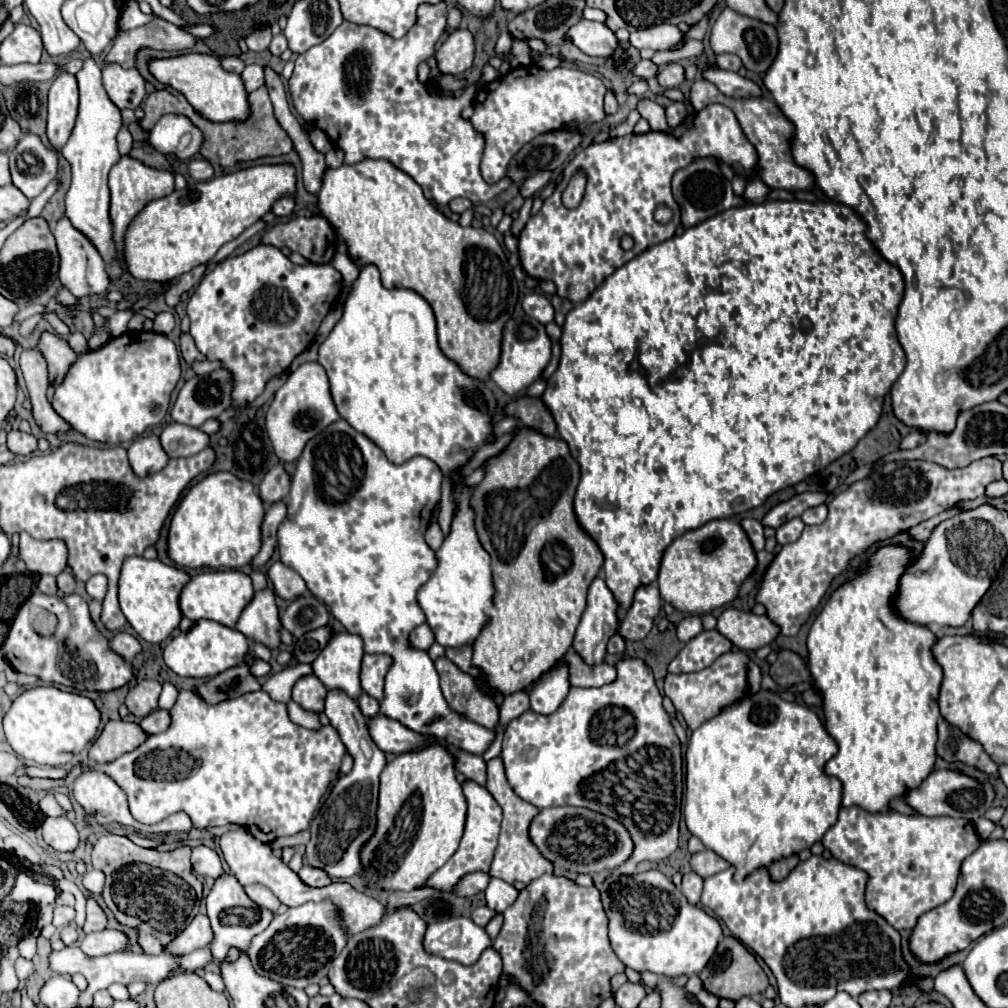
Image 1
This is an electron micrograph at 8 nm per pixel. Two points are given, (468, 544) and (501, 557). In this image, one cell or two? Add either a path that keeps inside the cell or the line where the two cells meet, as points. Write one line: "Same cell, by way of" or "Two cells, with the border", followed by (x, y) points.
Two cells, with the border (470, 505), (473, 515), (475, 515), (474, 526), (477, 537), (480, 539), (482, 548), (491, 556), (491, 571), (495, 586), (494, 596)

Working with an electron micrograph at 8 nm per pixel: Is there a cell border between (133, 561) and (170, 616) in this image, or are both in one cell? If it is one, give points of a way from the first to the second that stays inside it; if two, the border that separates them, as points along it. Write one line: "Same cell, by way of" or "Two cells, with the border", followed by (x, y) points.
Same cell, by way of (134, 582)

